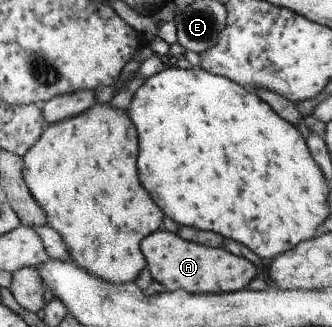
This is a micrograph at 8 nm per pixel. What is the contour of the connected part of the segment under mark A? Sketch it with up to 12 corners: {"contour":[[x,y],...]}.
{"contour":[[158,230],[140,248],[168,291],[236,292],[250,260]]}

